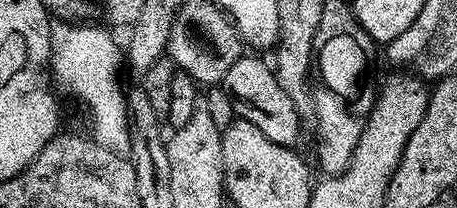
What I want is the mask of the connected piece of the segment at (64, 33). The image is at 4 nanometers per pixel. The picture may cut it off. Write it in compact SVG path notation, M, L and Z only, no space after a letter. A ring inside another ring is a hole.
M59 19L50 26L51 72L75 97L83 100L91 116L90 136L101 147L127 157L131 152L131 121L127 117L125 85L119 82L121 45L99 25L75 25L74 20Z

